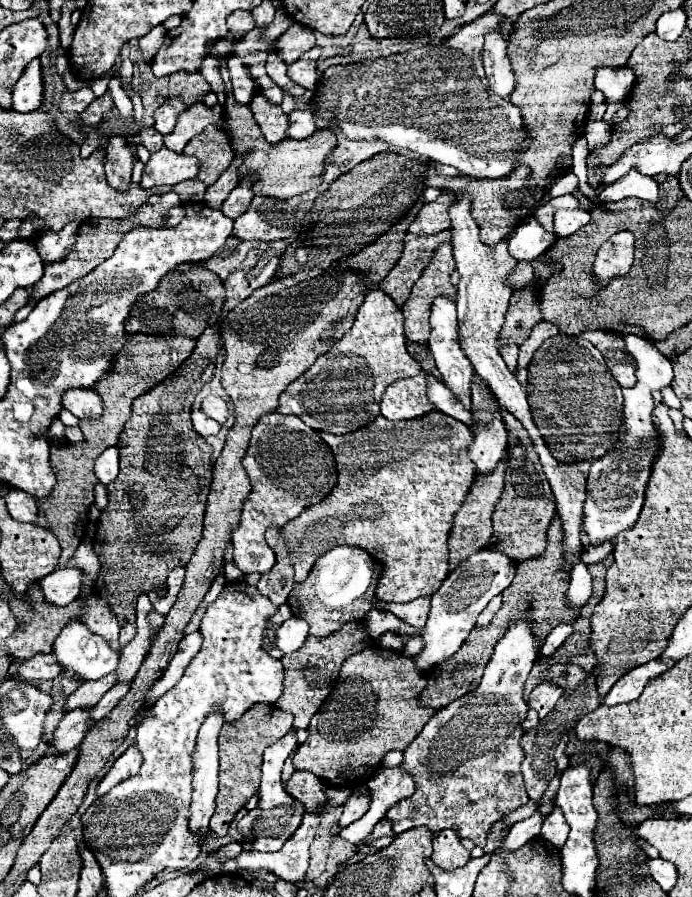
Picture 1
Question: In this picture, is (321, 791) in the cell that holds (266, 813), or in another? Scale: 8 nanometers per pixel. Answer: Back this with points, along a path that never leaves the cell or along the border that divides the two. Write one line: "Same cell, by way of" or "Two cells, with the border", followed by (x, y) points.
Two cells, with the border (285, 786), (286, 791), (293, 798), (299, 800), (306, 808), (306, 811)

